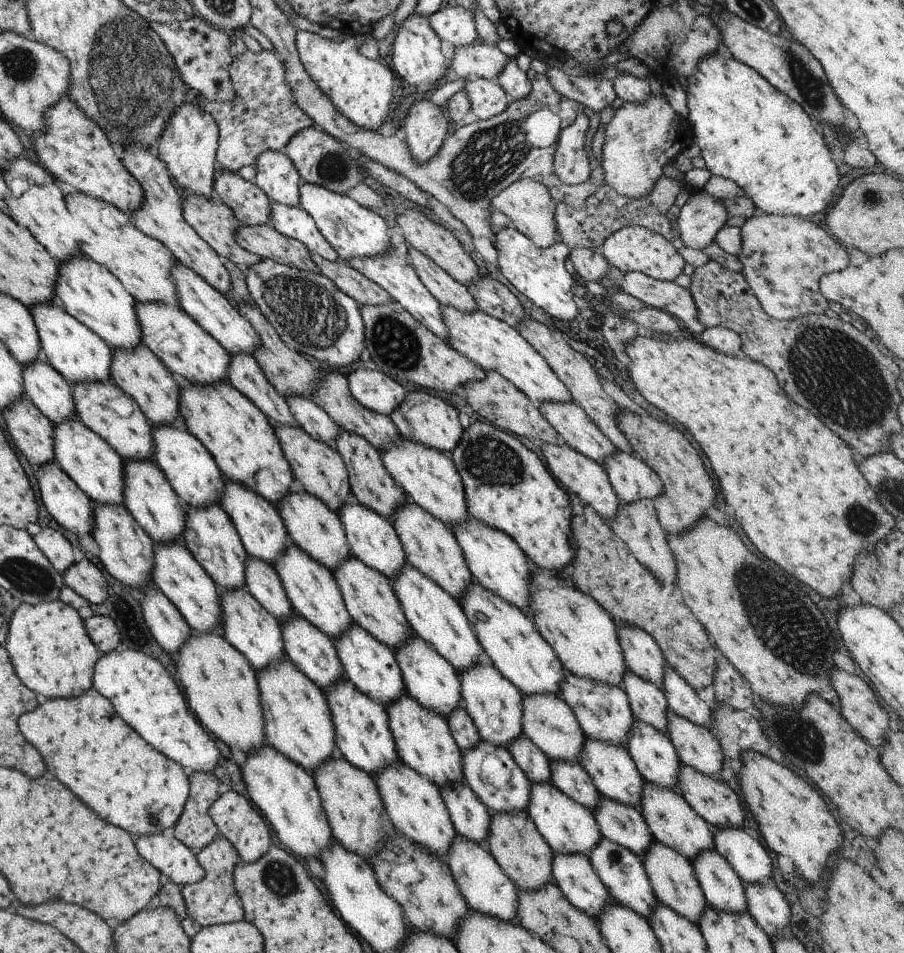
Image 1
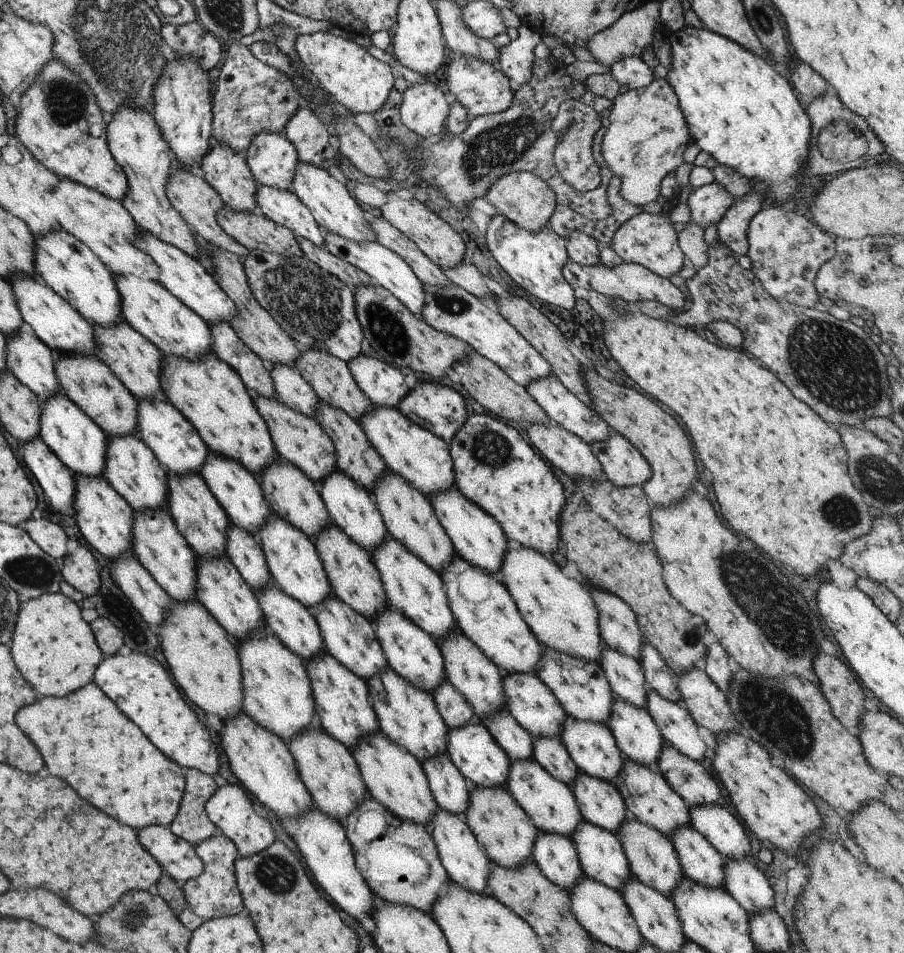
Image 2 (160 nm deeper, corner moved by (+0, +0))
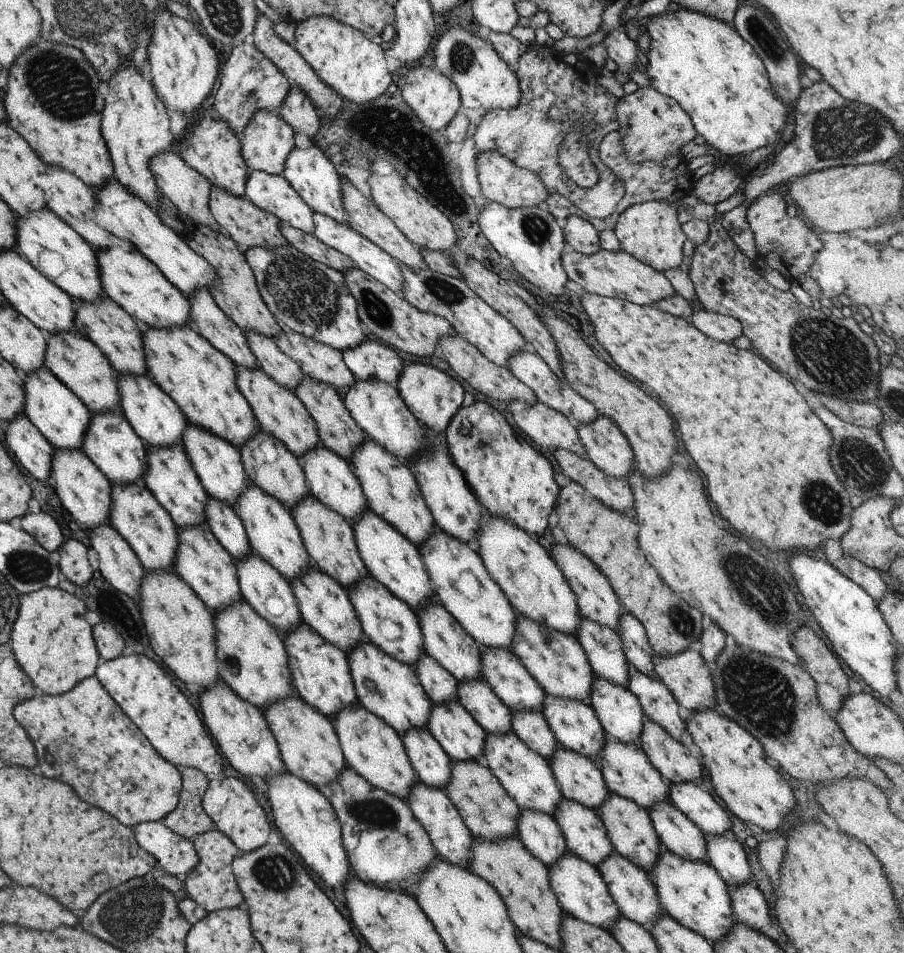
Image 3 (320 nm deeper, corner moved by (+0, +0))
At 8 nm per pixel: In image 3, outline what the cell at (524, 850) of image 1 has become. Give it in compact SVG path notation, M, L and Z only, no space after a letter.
M451 760L450 777L444 788L447 798L454 804L463 824L469 829L473 838L481 837L492 841L516 834L519 808L483 761Z

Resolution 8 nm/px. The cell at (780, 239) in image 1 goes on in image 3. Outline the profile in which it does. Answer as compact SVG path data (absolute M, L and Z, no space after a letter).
M767 191L757 195L745 209L746 219L754 236L758 254L763 256L765 264L777 270L785 280L798 282L801 274L807 274L814 254L822 247L822 240L796 217L785 213L787 203L775 192Z

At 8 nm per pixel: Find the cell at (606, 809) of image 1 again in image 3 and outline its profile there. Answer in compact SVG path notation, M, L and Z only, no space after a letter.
M557 746L548 760L563 798L596 810L609 793L595 760Z

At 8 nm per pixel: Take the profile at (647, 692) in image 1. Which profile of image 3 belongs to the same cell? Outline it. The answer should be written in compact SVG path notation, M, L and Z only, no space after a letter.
M581 616L576 630L577 642L581 645L592 674L626 688L626 658L619 635L591 619Z

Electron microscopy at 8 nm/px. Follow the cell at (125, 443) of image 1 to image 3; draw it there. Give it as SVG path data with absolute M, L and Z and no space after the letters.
M67 331L46 334L43 367L50 370L87 407L90 413L119 410L117 374L107 357L82 333Z

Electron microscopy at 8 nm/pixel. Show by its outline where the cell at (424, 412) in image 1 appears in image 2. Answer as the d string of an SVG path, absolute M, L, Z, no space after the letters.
M420 381L416 382L413 389L396 404L396 409L413 421L429 430L437 438L449 443L456 430L465 422L467 412L465 411L464 399L453 388L438 383Z

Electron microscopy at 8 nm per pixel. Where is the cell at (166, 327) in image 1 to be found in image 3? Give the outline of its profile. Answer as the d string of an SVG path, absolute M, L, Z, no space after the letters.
M115 246L94 251L103 294L141 327L170 329L189 323L189 305L185 296L139 251L126 251Z

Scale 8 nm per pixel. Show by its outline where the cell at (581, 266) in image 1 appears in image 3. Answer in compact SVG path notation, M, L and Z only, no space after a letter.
M580 213L569 215L558 222L565 244L581 254L594 253L600 249L598 232L589 219Z

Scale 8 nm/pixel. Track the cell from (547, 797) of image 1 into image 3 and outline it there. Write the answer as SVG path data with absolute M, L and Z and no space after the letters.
M513 731L485 733L482 761L519 809L531 809L552 816L556 806L560 804L562 794L559 792L547 760L524 745Z

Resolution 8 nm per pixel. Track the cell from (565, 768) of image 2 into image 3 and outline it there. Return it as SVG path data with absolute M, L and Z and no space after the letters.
M527 709L519 712L513 711L511 716L510 730L519 737L524 745L548 762L558 744L544 716L539 711Z

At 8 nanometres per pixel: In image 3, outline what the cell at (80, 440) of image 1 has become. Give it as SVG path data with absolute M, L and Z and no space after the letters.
M39 367L22 376L24 401L22 413L45 437L50 445L59 449L81 450L86 426L90 419L87 407L45 367Z

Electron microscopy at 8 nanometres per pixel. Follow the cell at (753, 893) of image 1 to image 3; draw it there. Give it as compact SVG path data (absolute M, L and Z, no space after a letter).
M730 832L703 836L705 861L720 874L726 885L735 886L743 881L752 882L756 875L751 875L742 845Z

